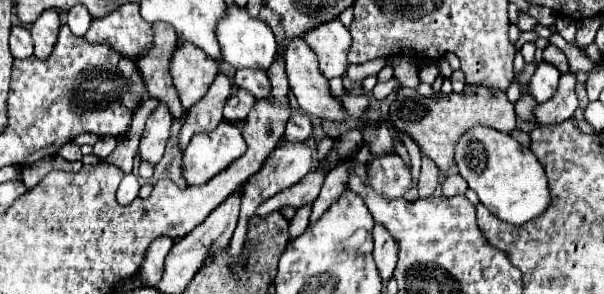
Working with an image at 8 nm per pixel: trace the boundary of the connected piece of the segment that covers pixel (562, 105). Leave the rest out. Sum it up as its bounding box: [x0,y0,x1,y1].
[533,72,579,124]

